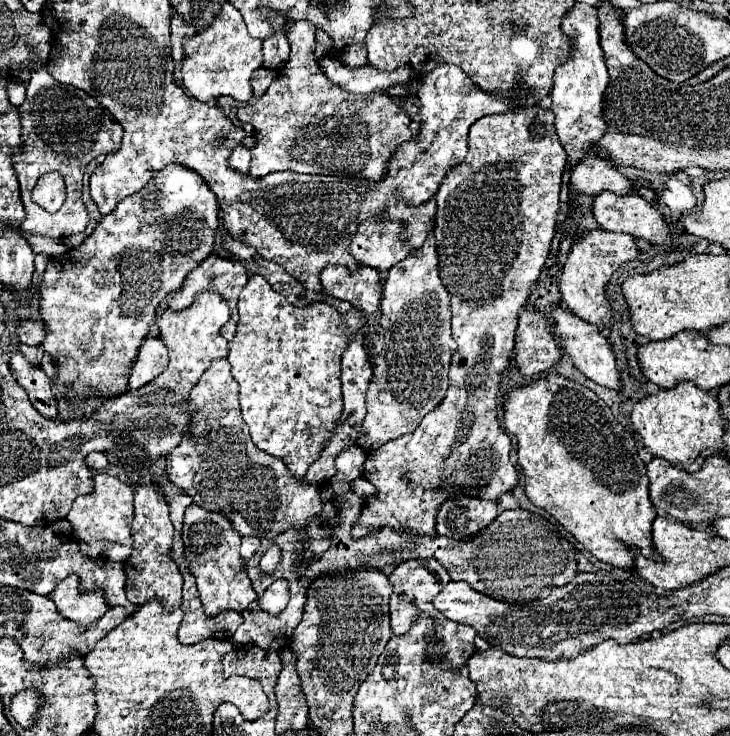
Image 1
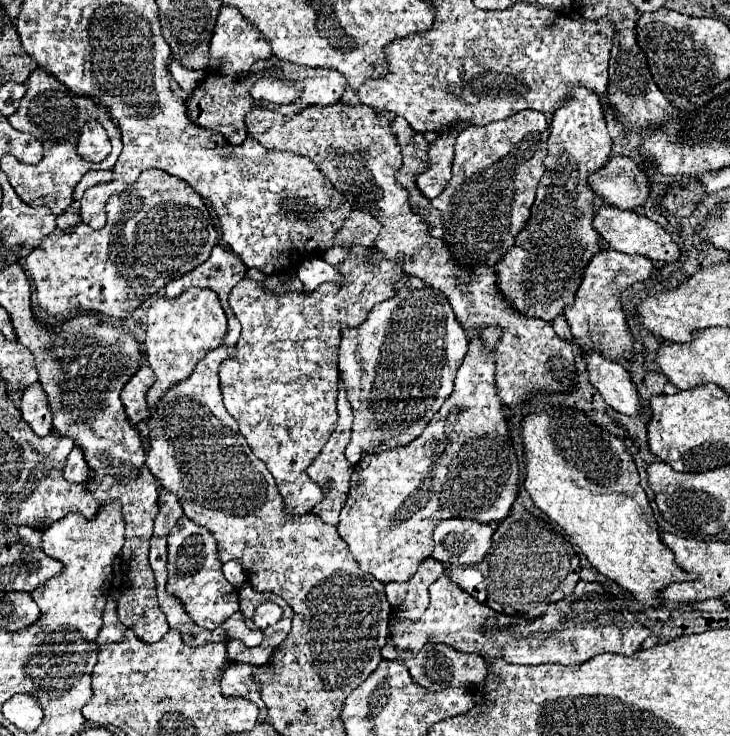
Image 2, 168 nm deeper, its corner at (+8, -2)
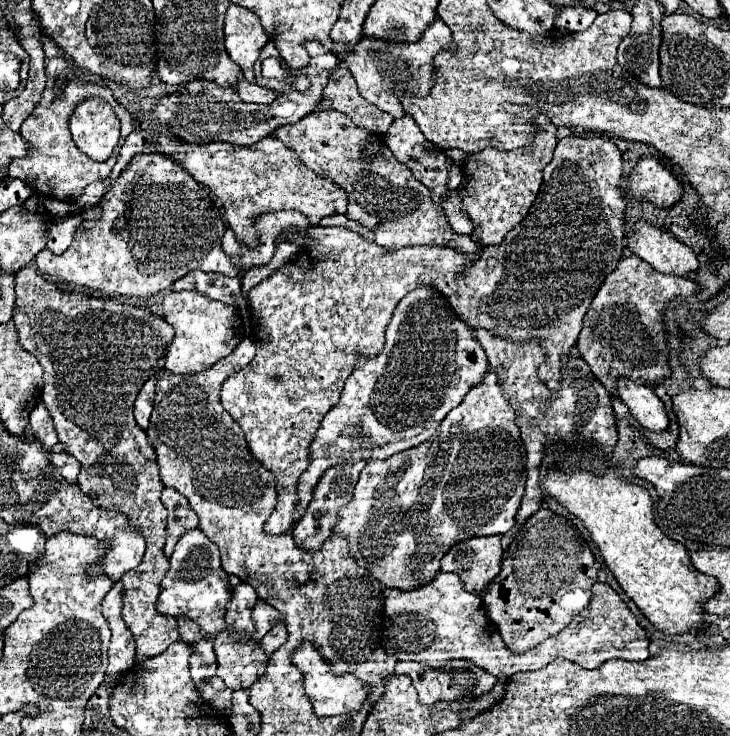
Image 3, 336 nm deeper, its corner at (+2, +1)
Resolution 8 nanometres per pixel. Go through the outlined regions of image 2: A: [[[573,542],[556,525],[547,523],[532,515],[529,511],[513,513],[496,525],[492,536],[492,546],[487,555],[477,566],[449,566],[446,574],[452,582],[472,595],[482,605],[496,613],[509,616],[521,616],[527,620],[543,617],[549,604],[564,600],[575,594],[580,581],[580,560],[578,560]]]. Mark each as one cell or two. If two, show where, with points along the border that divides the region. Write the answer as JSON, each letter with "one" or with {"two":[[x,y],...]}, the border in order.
{"A":"one"}

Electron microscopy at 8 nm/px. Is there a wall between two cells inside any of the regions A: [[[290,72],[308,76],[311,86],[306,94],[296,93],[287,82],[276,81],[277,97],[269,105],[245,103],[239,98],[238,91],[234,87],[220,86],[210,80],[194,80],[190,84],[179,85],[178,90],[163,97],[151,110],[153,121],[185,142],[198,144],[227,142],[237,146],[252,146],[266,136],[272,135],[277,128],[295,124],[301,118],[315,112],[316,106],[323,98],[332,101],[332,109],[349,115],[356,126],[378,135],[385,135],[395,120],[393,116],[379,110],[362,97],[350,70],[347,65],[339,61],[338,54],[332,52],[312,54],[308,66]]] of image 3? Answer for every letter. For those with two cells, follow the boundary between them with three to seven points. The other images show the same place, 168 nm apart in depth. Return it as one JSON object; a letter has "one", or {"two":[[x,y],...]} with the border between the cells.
{"A":{"two":[[340,62],[329,74],[329,80],[322,90],[323,97]]}}

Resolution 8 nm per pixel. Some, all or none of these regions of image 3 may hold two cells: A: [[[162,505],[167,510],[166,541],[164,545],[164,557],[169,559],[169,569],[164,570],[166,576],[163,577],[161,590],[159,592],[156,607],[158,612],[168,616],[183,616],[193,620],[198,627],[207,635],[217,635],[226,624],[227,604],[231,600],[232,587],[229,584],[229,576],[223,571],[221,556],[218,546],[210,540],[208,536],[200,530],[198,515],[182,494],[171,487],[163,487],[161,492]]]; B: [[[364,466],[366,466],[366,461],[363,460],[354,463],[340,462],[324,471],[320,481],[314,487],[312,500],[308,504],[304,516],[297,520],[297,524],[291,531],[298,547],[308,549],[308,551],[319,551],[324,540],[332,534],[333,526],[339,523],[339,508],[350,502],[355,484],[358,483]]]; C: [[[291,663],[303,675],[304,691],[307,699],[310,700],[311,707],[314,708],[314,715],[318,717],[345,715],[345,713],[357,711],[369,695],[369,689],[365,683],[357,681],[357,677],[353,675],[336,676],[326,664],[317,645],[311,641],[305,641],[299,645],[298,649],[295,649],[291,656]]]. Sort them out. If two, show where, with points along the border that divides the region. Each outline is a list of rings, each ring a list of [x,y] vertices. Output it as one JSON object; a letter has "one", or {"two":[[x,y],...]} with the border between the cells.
{"A":{"two":[[197,526],[192,525],[181,534],[175,542],[169,558]]},"B":"one","C":"one"}

